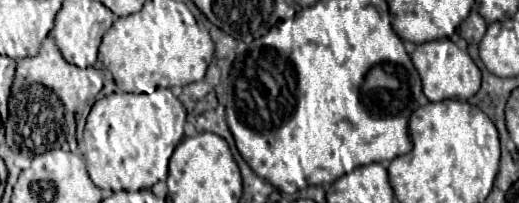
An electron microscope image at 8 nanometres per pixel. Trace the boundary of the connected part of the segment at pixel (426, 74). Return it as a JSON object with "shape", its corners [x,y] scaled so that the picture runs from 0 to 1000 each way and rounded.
{"shape":[[[867,192],[852,202],[829,202],[802,232],[794,261],[794,310],[813,389],[813,448],[825,478],[825,498],[859,498],[859,488],[906,488],[925,438],[925,340],[909,300],[909,281],[882,241],[879,212]]]}

